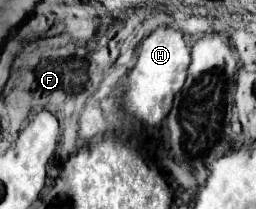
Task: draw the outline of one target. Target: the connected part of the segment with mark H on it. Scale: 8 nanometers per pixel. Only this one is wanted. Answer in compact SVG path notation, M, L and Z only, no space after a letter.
M162 26L146 36L138 46L138 60L134 68L128 70L126 102L122 110L144 126L160 126L160 122L172 110L174 96L182 90L186 80L186 70L190 64L190 50L186 46L184 34L180 30Z

